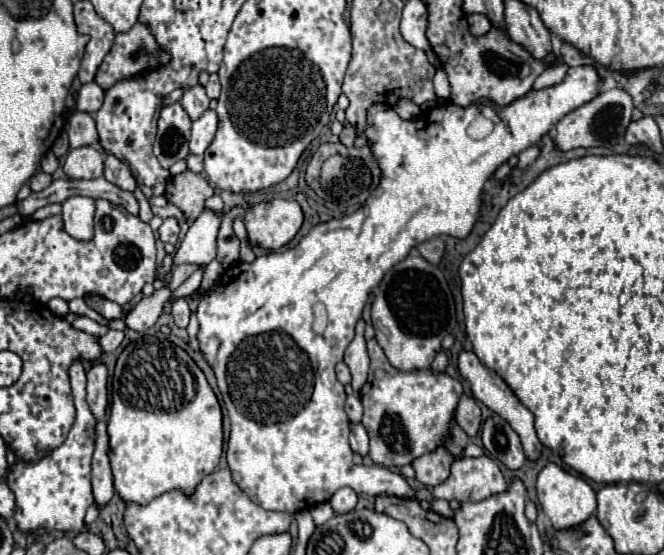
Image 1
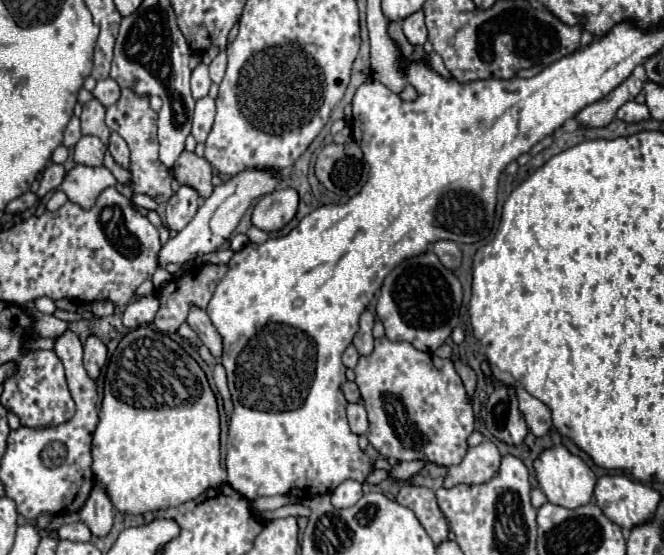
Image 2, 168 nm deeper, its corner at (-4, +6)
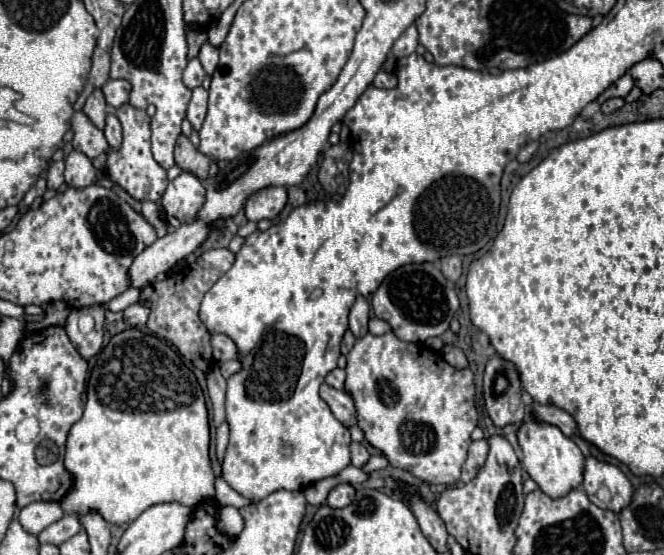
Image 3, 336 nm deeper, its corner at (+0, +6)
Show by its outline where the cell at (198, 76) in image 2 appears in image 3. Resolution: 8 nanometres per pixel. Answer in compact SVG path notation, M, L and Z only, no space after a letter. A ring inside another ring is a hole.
M198 59L188 61L188 65L186 65L186 69L184 69L184 85L186 85L188 89L200 87L202 81L204 81L204 77L206 77L206 73L204 73L204 69L202 69L202 63L200 63Z

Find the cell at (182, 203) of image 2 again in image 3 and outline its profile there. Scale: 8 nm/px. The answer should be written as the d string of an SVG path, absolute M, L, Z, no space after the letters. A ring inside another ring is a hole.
M182 171L174 181L168 183L168 189L162 195L162 207L166 211L166 221L172 227L194 223L200 207L204 205L206 189L202 181Z

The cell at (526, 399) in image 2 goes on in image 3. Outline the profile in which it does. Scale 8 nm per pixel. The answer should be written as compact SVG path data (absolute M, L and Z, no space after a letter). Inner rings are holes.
M534 403L534 405L532 405L532 413L534 413L536 419L560 427L560 431L562 431L564 435L568 435L568 437L578 431L574 417L572 417L570 413L566 413L564 409L560 409L560 407L554 407L554 405L536 405L536 403Z

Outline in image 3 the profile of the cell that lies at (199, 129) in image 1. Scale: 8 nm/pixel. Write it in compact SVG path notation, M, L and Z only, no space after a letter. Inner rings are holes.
M196 87L192 89L192 99L188 103L188 121L192 123L192 127L198 131L204 123L206 117L206 109L208 109L208 91L204 87Z

